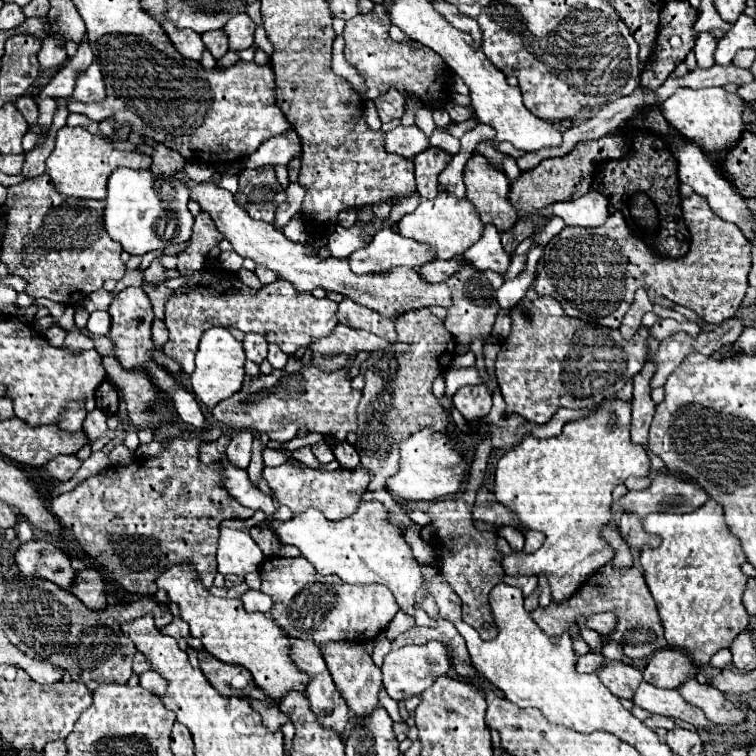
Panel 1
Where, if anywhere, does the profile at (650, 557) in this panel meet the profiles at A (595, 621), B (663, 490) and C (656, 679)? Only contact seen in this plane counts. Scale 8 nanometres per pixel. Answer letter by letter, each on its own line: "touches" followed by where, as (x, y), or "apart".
A: apart
B: touches (676, 513)
C: touches (686, 655)

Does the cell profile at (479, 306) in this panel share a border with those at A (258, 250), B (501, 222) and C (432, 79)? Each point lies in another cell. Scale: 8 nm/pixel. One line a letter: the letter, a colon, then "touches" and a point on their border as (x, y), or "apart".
A: touches (449, 292)
B: apart
C: apart

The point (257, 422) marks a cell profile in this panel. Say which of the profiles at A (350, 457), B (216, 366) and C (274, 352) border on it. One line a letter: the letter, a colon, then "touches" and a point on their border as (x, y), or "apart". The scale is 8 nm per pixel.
A: touches (334, 439)
B: touches (231, 395)
C: touches (284, 366)

